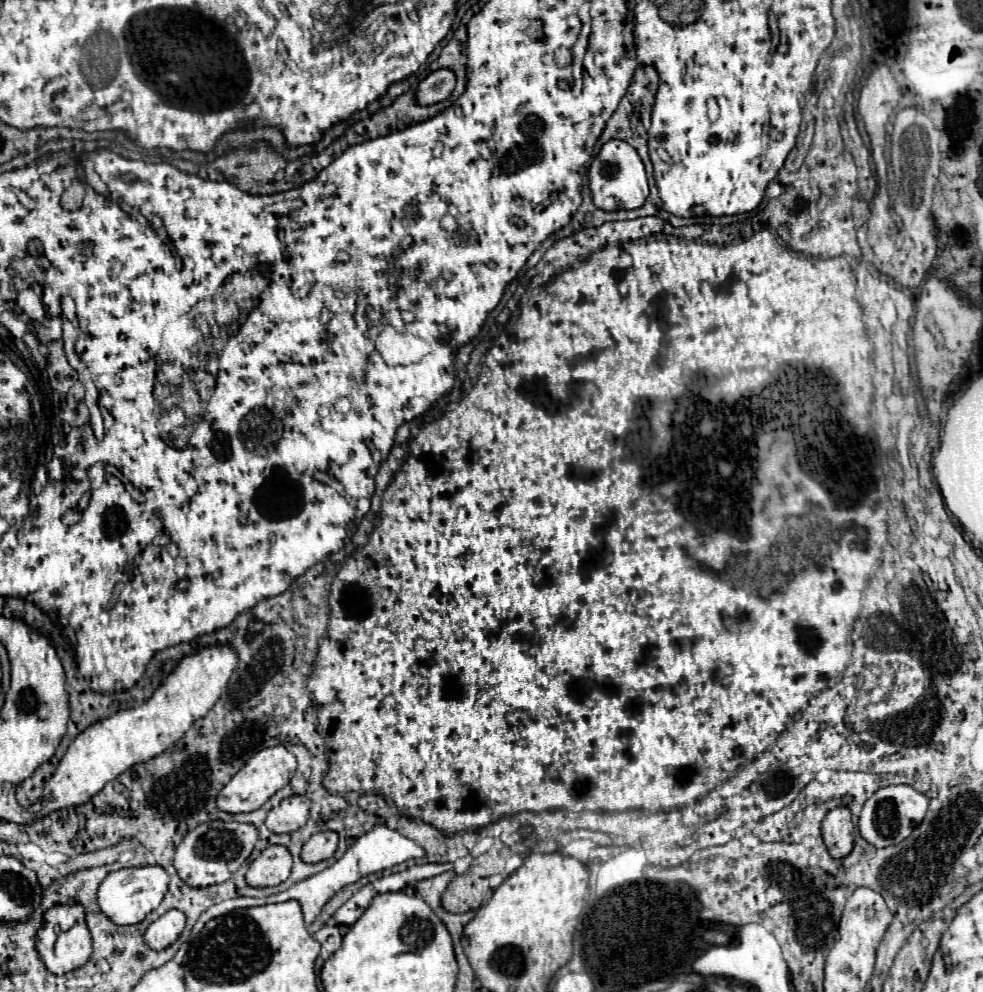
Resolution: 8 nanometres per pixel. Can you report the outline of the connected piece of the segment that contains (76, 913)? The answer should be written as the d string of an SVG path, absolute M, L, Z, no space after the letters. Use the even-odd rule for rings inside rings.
M79 901L57 903L45 911L41 927L37 931L37 953L45 961L47 969L55 975L63 975L81 967L91 957L91 933L85 923L85 907Z

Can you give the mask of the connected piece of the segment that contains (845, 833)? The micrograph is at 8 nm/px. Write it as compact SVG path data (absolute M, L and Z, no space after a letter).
M847 807L831 809L821 823L823 841L833 857L845 857L853 849L855 827L851 823L851 811Z

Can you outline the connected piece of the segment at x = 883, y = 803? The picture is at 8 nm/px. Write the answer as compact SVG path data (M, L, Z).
M911 785L883 787L883 789L875 791L863 805L863 811L859 817L861 837L875 847L897 845L909 837L915 823L921 823L921 819L927 813L927 805L929 805L929 799L923 793L915 791Z

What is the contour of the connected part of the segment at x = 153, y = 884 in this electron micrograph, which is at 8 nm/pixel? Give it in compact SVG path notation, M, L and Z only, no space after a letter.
M145 865L145 867L131 867L119 869L105 877L99 885L99 907L101 911L117 925L135 925L141 923L153 909L159 907L167 893L169 873L161 865Z

